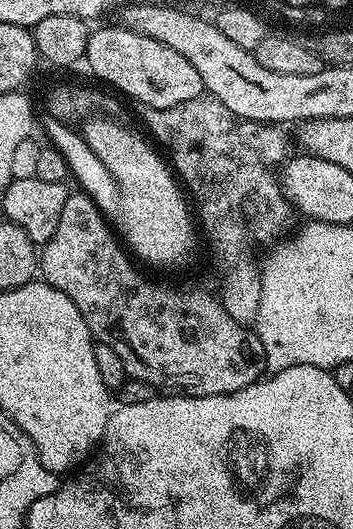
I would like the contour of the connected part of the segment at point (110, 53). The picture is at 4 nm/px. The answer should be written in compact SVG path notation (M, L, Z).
M124 25L118 27L101 27L92 32L89 37L89 44L86 46L84 62L89 62L89 67L105 83L110 83L114 92L126 95L129 99L134 99L137 105L146 103L159 109L167 109L171 105L179 105L183 101L191 101L203 93L201 78L199 73L195 73L195 65L191 61L186 61L180 53L175 53L175 49L167 49L159 41L151 41L151 37L143 37L139 33L130 31Z

